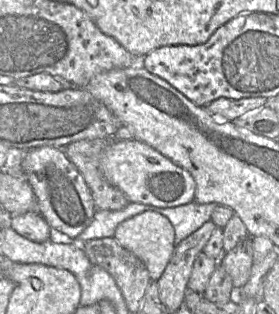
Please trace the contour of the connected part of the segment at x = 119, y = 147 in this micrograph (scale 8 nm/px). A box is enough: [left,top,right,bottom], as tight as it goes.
[100,138,196,208]

